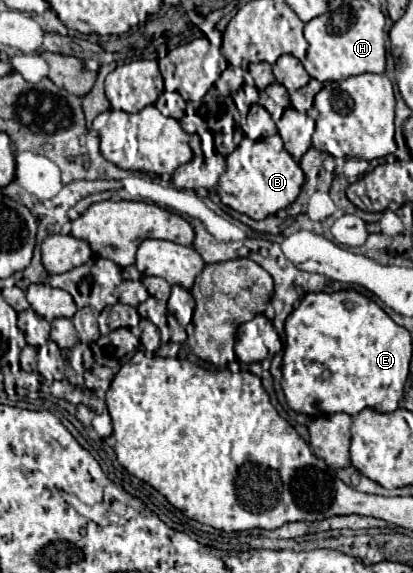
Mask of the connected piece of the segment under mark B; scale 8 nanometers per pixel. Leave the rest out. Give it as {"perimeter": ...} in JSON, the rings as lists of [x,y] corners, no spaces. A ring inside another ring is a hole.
{"perimeter":[[[280,135],[256,141],[244,137],[244,141],[232,155],[226,157],[226,161],[228,169],[218,181],[220,201],[258,221],[274,215],[280,209],[286,209],[298,197],[304,183],[304,173],[298,161],[284,149]]]}

